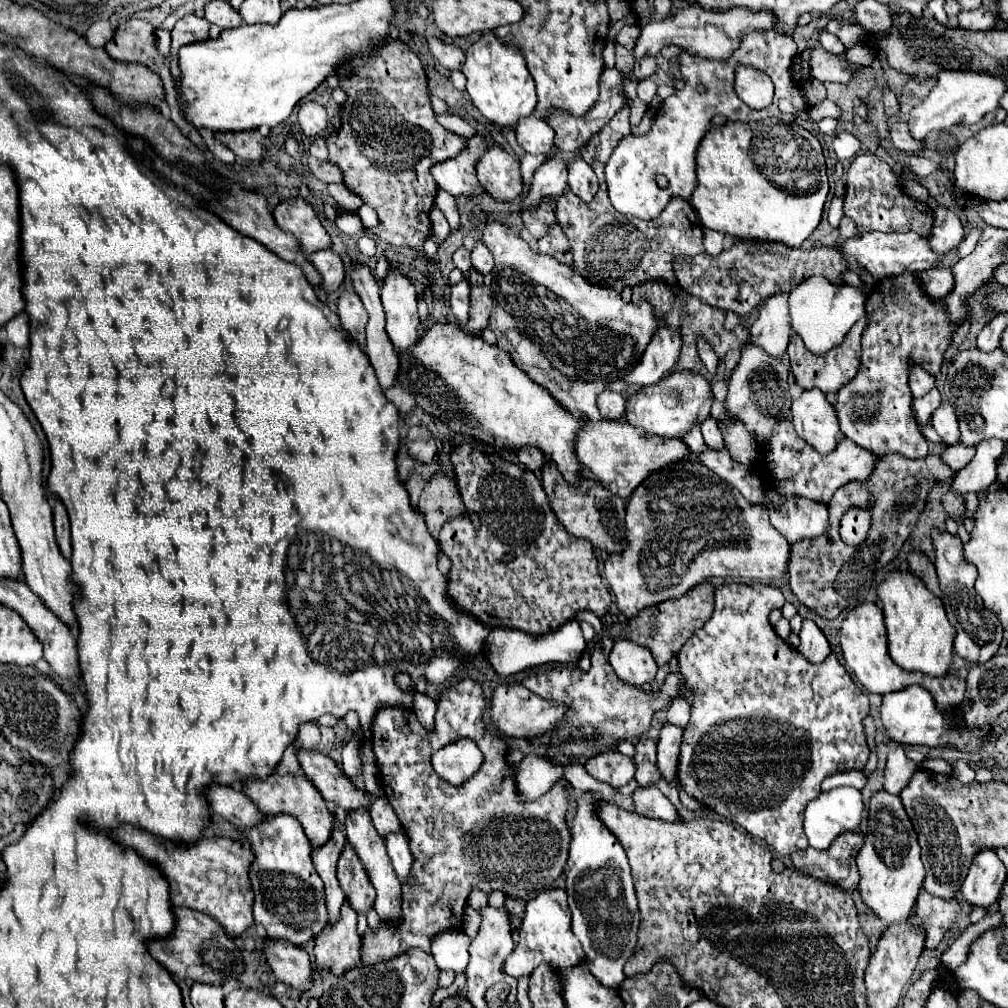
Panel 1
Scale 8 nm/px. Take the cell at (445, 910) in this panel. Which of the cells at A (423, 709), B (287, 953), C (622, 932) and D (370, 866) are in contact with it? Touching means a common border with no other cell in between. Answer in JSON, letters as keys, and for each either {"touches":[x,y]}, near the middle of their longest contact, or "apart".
{"A":{"touches":[434,719]},"B":"apart","C":{"touches":[568,852]},"D":{"touches":[401,910]}}

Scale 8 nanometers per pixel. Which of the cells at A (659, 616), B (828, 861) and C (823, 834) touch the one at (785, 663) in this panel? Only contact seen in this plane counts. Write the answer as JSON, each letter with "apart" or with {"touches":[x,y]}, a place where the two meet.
{"A":{"touches":[701,626]},"B":{"touches":[800,850]},"C":{"touches":[802,822]}}

